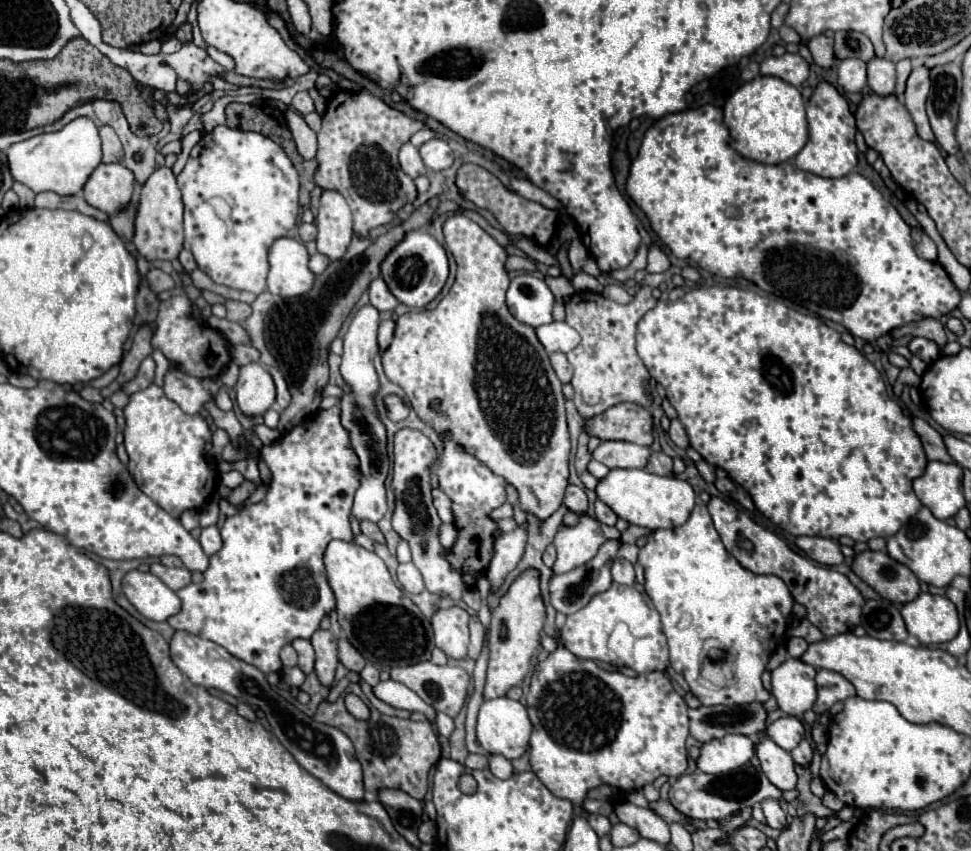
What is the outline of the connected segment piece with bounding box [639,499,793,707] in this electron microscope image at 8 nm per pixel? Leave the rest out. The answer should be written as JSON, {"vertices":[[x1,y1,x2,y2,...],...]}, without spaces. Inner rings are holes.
{"vertices":[[697,499,685,525,657,529,647,537,647,545,639,551,639,563,645,567,645,593,659,611,665,627,671,667,685,677,701,705,747,705,761,701,773,707,773,695,763,689,761,675,787,631,787,617,793,607,787,585,775,575,755,575,743,569,723,547,707,505,701,499],[711,637,737,651,735,683,725,689,705,689,697,683,701,669,699,641,703,643]]}

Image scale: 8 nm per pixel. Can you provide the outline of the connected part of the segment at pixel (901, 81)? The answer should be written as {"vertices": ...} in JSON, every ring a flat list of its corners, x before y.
{"vertices":[[909,59,899,61,897,63,897,93,905,91,905,77,909,77,909,73,911,73,911,61]]}

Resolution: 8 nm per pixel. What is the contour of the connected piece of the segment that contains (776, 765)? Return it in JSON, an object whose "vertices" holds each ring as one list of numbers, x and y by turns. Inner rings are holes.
{"vertices":[[769,737,759,741,757,757,761,761,761,769,765,777,781,791,795,789,797,775,795,775,795,763,787,751,783,751,779,745,775,745]]}

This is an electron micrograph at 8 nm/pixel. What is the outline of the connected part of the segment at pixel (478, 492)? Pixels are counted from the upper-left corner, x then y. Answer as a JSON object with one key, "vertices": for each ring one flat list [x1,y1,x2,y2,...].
{"vertices":[[449,433,441,435,443,451,437,461,431,465,431,473,439,477,439,489,451,499,453,523,457,529,457,541,451,549,445,551,447,561,461,575,471,575,475,581,487,573,487,567,495,553,495,541,503,535,497,529,497,521,491,517,491,511,501,507,507,501,505,479,495,475,487,465,483,465,475,455,467,453,459,443,455,443]]}

